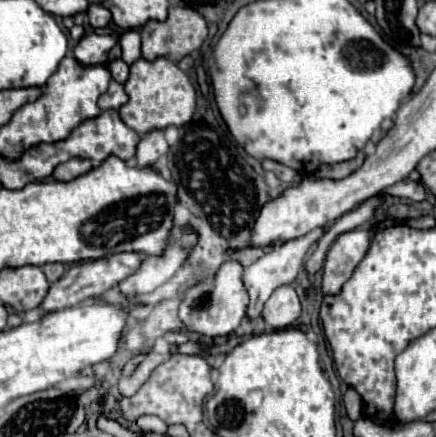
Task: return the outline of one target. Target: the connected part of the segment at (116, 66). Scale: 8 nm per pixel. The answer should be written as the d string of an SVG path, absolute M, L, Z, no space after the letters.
M121 58L109 60L105 66L107 66L107 70L111 72L113 80L117 80L119 84L125 84L125 80L127 80L127 76L129 76L129 66L127 66Z

